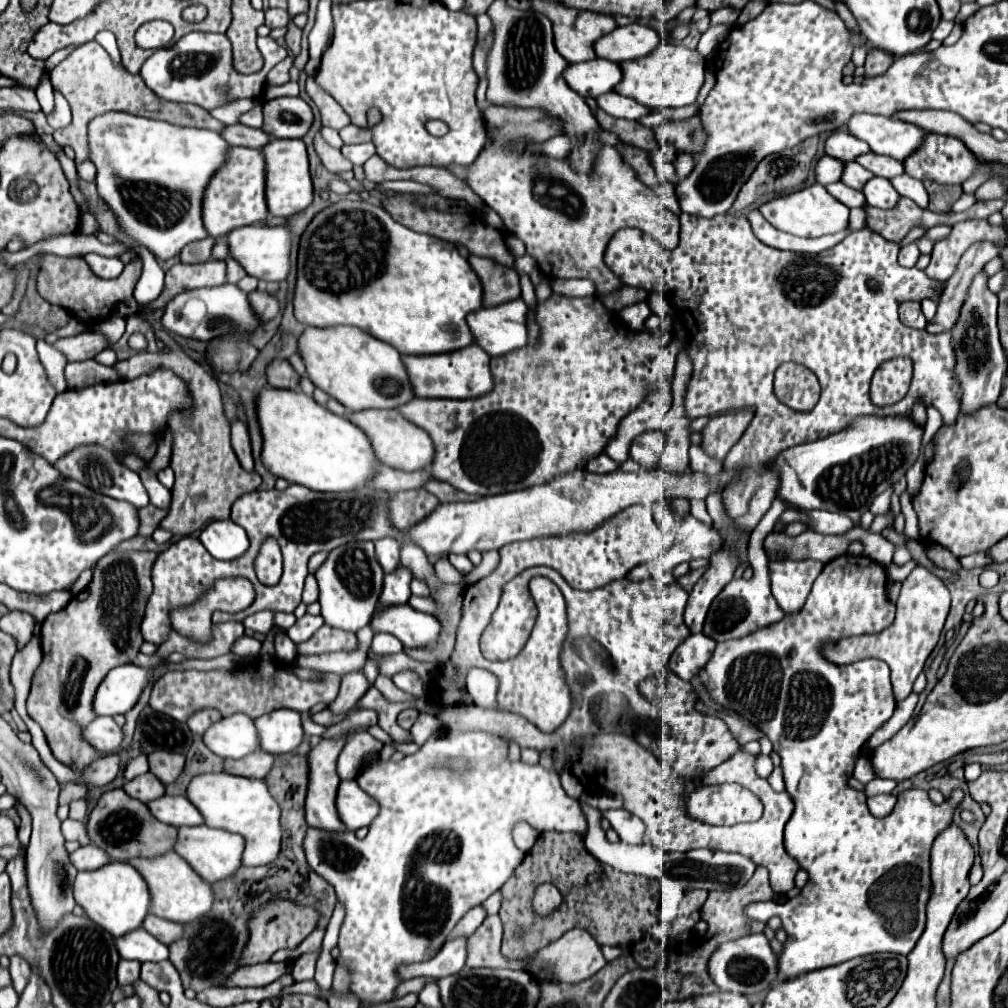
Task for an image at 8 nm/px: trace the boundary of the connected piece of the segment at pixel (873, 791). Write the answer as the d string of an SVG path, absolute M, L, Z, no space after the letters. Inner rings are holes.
M874 778L872 782L866 784L866 796L876 796L876 794L890 794L896 788L894 780L886 778Z

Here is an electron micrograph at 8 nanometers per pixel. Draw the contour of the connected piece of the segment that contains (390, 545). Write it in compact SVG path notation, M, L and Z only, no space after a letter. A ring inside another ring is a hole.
M382 538L376 540L376 558L384 572L392 572L400 564L400 544L394 538Z

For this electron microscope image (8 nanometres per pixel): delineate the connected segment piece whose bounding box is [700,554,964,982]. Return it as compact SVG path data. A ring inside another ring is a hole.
M844 554L824 566L816 578L808 602L800 614L760 628L740 640L718 642L708 666L700 672L710 696L740 712L742 718L758 726L772 742L782 758L786 792L792 796L796 808L784 830L786 852L808 872L808 884L798 896L784 904L754 902L746 914L750 919L768 922L772 916L782 918L782 928L788 938L778 954L778 982L798 978L806 972L842 964L846 960L874 954L894 952L908 954L926 924L926 902L930 898L930 851L934 837L950 826L956 807L964 792L956 788L952 798L936 805L926 790L904 790L898 794L894 810L886 818L874 818L866 806L864 792L848 786L854 764L866 740L890 720L896 700L890 684L890 668L882 660L860 660L848 666L828 664L818 648L826 640L840 640L866 632L882 632L894 620L896 606L886 600L886 570L866 556Z

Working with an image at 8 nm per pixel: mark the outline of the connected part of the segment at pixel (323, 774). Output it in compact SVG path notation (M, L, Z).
M320 740L320 744L308 752L308 792L306 792L306 824L308 826L334 830L334 832L346 830L336 814L336 790L340 784L340 778L336 772L336 758L338 758L340 748L342 748L342 742L338 740Z

